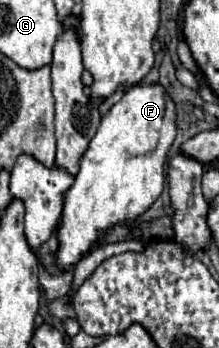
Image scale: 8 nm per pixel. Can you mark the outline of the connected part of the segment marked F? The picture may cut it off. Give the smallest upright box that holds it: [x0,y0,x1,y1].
[56,85,176,273]

